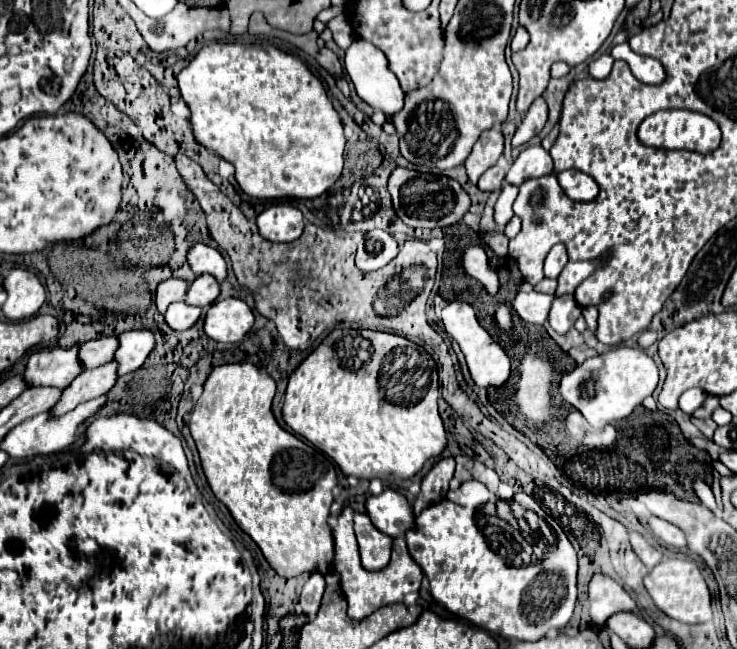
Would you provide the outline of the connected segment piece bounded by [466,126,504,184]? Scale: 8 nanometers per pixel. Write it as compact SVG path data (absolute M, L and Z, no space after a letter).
M494 126L490 130L486 130L486 134L482 134L482 138L478 138L478 142L474 144L468 160L466 160L466 172L472 184L478 182L478 178L498 162L498 158L502 156L504 150L504 136L500 132L500 126Z

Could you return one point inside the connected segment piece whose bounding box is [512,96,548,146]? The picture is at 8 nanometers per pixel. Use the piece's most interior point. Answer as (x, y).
(536, 117)

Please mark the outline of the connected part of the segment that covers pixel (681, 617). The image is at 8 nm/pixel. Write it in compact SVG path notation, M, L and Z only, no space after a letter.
M668 558L662 560L658 566L654 566L648 576L644 578L644 586L650 592L654 604L670 618L684 622L684 624L698 624L712 620L712 608L710 608L710 592L708 586L698 570L698 566L690 560L682 558Z

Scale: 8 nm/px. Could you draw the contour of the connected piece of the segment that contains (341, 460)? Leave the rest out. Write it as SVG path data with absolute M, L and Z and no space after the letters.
M336 328L334 332L330 332L322 344L292 372L290 380L288 380L288 388L286 388L286 400L284 400L284 408L282 408L284 420L286 424L300 436L304 436L306 440L310 440L312 444L316 444L322 452L326 452L340 468L346 476L356 476L356 478L412 478L414 474L418 474L424 466L424 462L432 456L438 456L444 448L446 448L446 432L444 432L444 424L442 418L438 414L438 372L436 372L436 362L434 358L418 344L410 342L408 338L402 338L398 334L390 334L390 332L374 332L374 330L350 330L350 328Z

